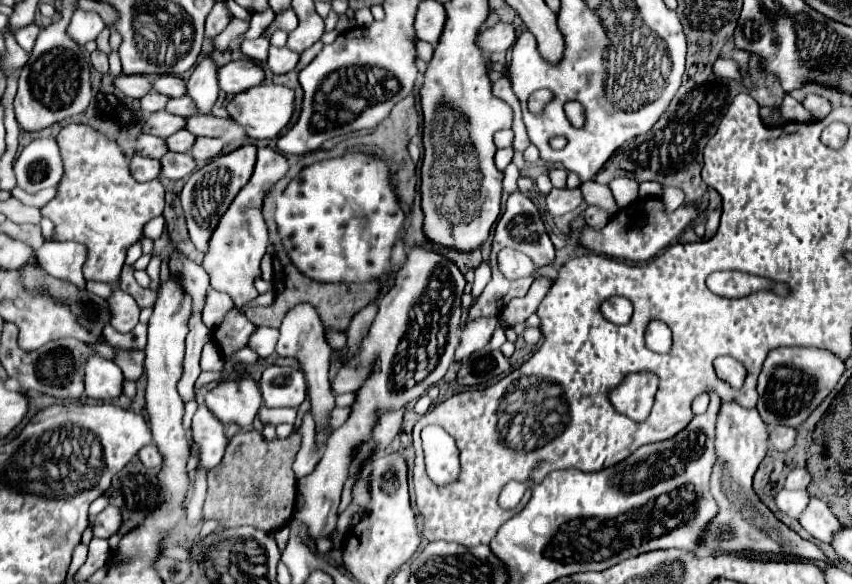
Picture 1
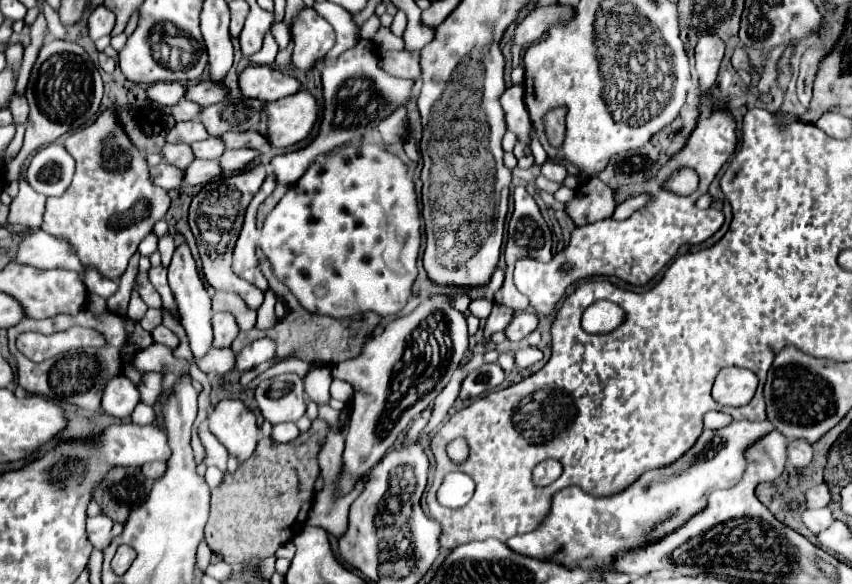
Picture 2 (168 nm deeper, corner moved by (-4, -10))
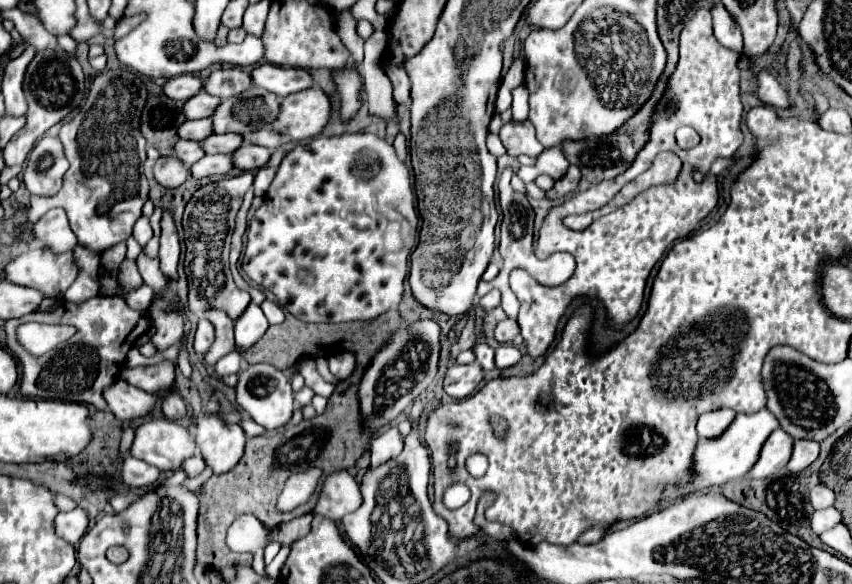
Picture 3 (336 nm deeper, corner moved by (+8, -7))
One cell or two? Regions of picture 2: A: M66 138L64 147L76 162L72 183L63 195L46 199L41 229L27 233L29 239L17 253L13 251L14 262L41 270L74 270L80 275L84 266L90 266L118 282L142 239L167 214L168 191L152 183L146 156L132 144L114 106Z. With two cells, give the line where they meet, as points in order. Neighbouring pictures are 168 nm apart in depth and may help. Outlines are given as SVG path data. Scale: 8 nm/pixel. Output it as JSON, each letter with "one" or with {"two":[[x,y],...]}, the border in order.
{"A":{"two":[[41,229],[54,233],[57,236],[65,237],[73,246],[78,259],[84,265]]}}

